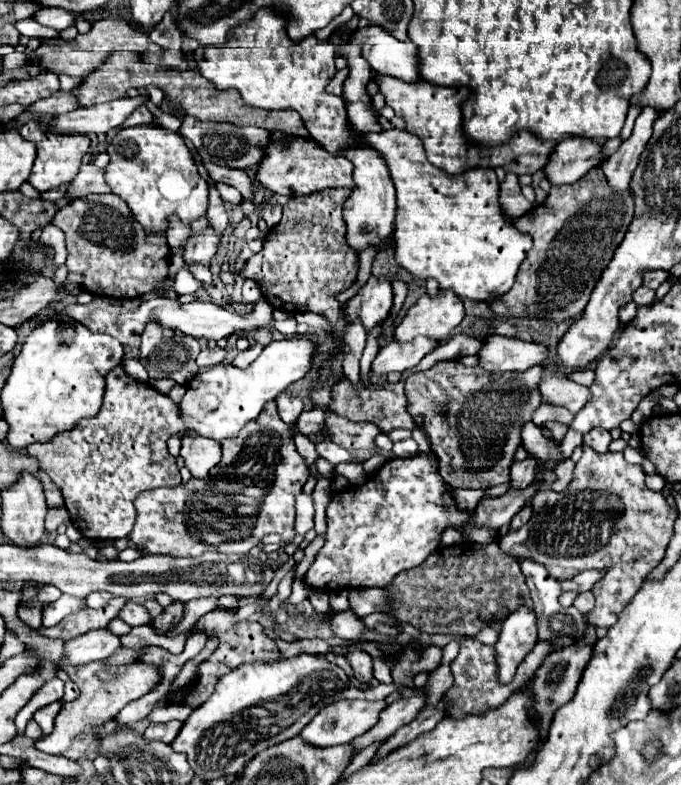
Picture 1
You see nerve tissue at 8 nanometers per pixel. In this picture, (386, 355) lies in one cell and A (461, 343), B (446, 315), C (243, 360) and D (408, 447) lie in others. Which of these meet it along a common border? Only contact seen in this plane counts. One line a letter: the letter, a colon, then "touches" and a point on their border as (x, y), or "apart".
A: touches (431, 351)
B: touches (417, 336)
C: apart
D: apart

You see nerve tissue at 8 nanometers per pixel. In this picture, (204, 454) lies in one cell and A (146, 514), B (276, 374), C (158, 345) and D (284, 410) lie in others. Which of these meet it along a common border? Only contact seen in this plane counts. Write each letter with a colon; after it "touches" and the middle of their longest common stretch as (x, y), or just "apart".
A: touches (213, 467)
B: touches (207, 437)
C: apart
D: apart

